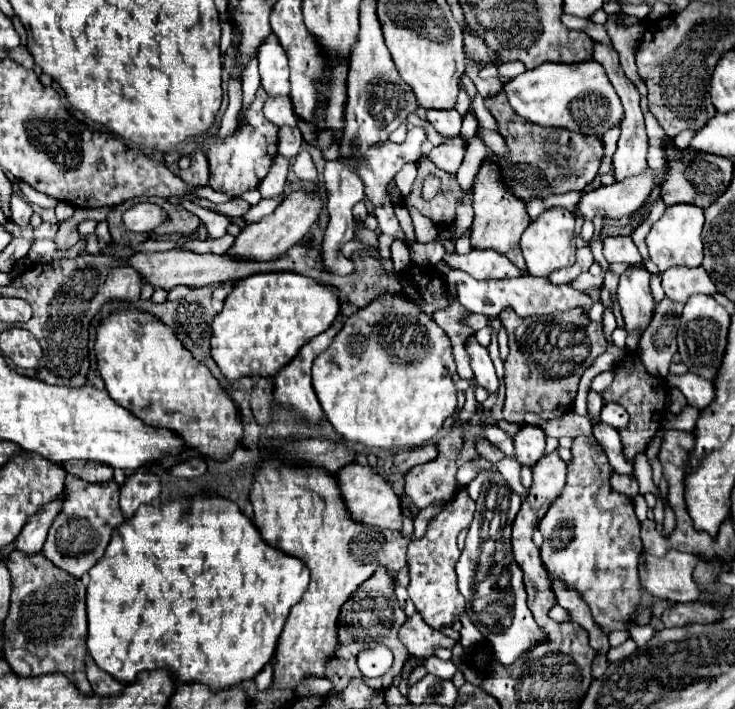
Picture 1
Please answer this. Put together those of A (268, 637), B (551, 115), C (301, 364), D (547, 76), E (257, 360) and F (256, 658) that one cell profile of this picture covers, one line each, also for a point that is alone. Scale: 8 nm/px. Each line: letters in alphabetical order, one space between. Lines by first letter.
A F
B D
C
E

